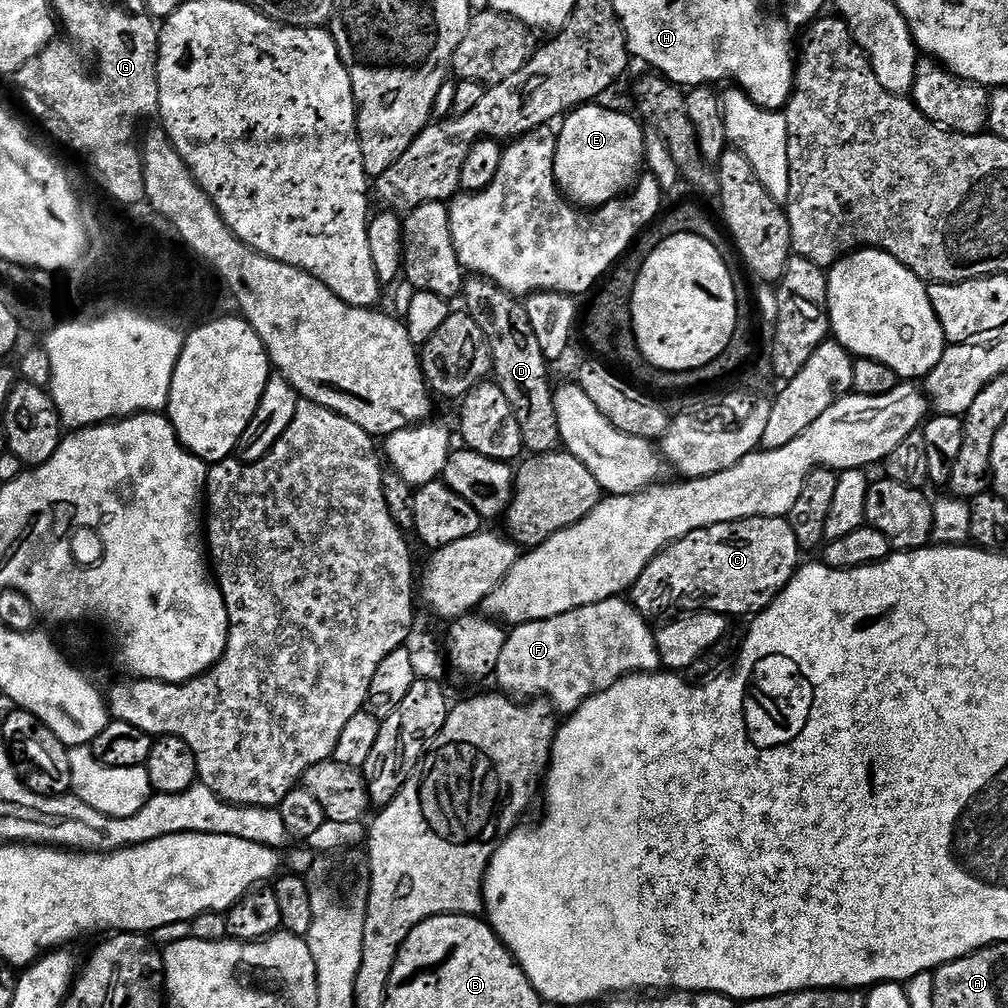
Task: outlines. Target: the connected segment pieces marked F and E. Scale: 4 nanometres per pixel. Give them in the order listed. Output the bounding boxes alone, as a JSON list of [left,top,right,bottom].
[[494,598,661,714],[554,103,646,210]]

